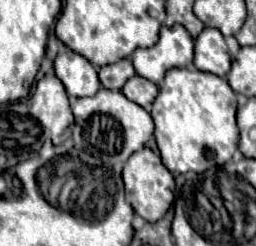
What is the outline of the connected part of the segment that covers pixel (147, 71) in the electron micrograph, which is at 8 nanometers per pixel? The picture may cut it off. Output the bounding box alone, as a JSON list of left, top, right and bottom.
[131,25,193,83]

